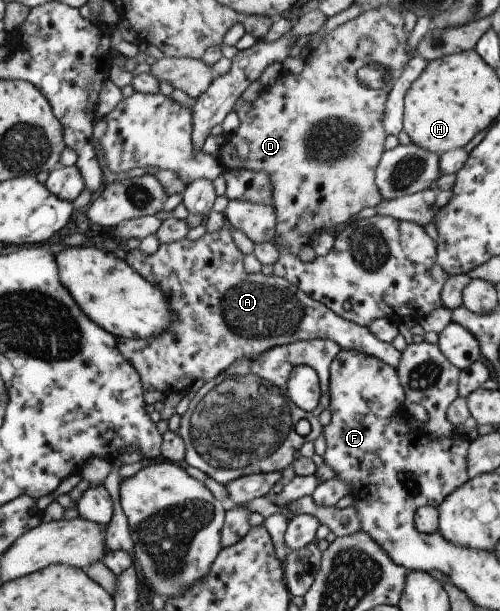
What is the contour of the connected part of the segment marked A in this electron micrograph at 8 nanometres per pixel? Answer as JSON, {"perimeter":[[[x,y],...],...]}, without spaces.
{"perimeter":[[[222,227],[214,233],[204,233],[198,240],[186,238],[158,245],[154,254],[145,255],[138,249],[129,250],[124,259],[146,282],[158,287],[158,290],[169,301],[173,313],[173,323],[158,336],[145,339],[129,339],[114,336],[118,340],[118,350],[124,360],[136,369],[143,392],[158,390],[163,395],[171,392],[188,390],[195,380],[210,380],[234,364],[238,359],[257,359],[261,352],[276,345],[293,343],[308,339],[330,339],[342,350],[360,351],[370,355],[394,370],[400,356],[390,343],[376,340],[366,327],[336,316],[321,302],[312,300],[297,286],[286,282],[282,277],[246,273],[242,269],[243,254],[234,245],[230,237],[231,230]]]}

